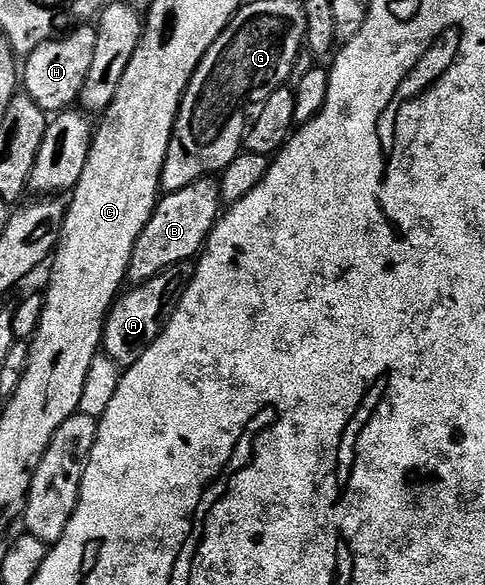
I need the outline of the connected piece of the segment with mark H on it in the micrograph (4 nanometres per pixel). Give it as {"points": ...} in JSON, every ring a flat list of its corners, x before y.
{"points":[[78,25,57,37,50,39,47,43,42,43,30,55,25,56,24,70,21,72,20,79,24,84,25,94,40,105,40,109,47,113,57,113,73,108,79,102,84,81,88,77,88,69,92,69,92,53,96,53,97,30,90,25]]}

